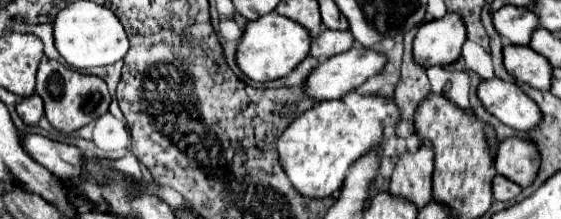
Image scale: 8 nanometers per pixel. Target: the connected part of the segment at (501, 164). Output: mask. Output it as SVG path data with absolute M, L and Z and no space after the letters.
M507 137L499 141L495 169L499 175L515 181L521 187L531 185L539 171L537 145L521 137Z

